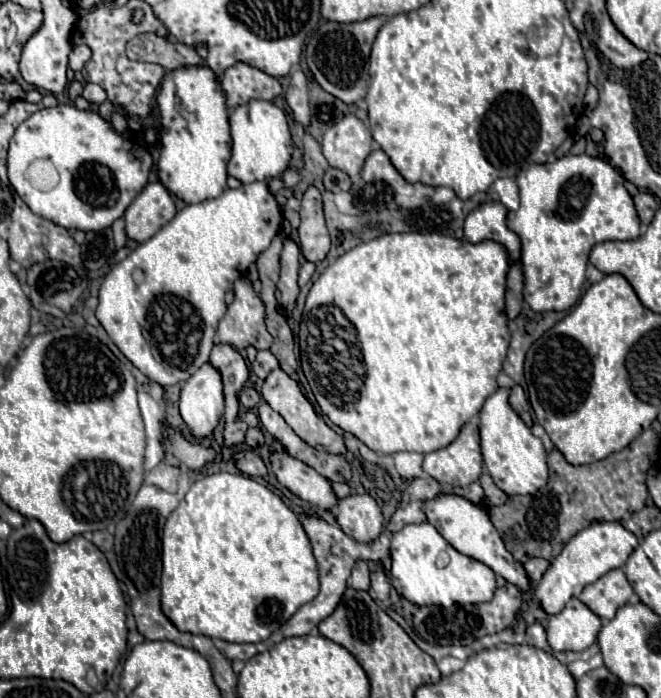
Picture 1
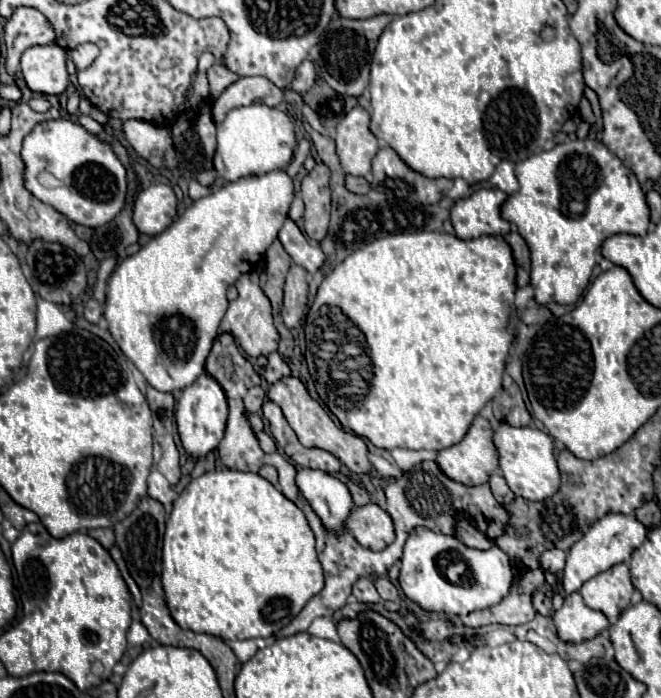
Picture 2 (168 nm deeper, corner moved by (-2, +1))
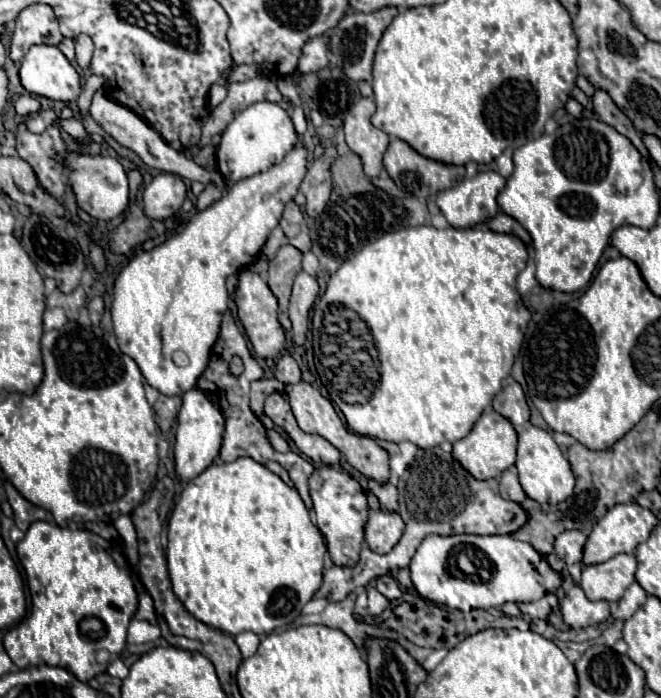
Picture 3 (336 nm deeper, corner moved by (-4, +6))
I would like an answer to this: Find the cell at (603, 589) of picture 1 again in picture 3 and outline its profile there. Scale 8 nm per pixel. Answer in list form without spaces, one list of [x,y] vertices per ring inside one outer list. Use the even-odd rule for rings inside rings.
[[[617,554],[601,564],[583,566],[581,588],[589,600],[609,600],[617,602],[625,590],[635,582],[635,556]]]

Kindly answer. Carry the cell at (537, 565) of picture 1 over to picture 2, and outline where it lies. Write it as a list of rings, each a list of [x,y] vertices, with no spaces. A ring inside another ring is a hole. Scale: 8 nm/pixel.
[[[549,549],[549,551],[541,553],[539,565],[541,565],[543,571],[549,571],[553,575],[561,575],[563,565],[565,565],[565,557],[567,557],[565,551],[561,551],[561,549]]]

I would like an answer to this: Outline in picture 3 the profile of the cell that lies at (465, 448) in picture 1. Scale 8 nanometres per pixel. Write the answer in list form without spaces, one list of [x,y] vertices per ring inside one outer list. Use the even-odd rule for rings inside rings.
[[[483,412],[469,436],[457,440],[453,444],[453,456],[461,462],[461,466],[477,480],[499,478],[503,470],[515,464],[517,458],[517,432],[507,418],[497,412]]]

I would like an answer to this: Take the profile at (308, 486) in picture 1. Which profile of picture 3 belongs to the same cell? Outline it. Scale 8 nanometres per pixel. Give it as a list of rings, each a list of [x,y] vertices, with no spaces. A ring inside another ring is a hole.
[[[333,466],[317,468],[309,478],[313,510],[317,516],[317,528],[323,532],[329,548],[329,556],[335,566],[355,566],[359,562],[359,552],[365,542],[365,522],[367,522],[367,494],[361,484],[347,472],[339,472]]]

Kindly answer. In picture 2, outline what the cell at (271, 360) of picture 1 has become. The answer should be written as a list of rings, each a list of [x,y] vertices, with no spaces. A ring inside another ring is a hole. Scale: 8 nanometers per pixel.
[[[273,351],[267,359],[269,359],[269,363],[265,367],[265,379],[267,379],[267,383],[275,383],[277,379],[281,379],[281,377],[285,377],[285,375],[291,373],[289,365],[283,361],[283,357],[279,353]]]

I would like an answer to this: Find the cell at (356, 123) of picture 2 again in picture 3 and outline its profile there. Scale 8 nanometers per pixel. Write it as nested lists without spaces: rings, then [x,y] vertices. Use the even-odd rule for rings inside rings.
[[[361,98],[345,116],[345,140],[353,152],[363,160],[365,174],[377,178],[383,172],[383,154],[389,146],[389,136],[371,124],[375,112],[375,102],[371,98]]]

